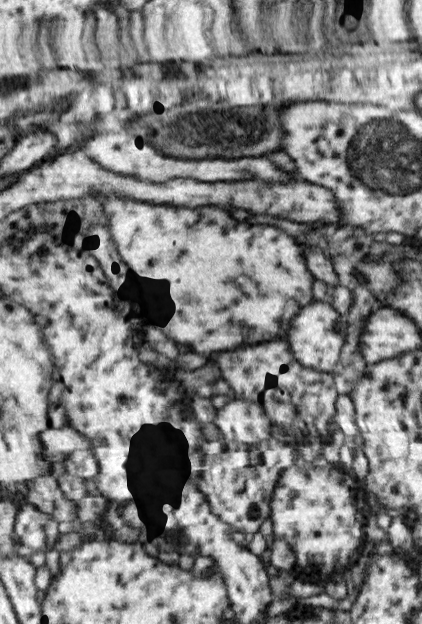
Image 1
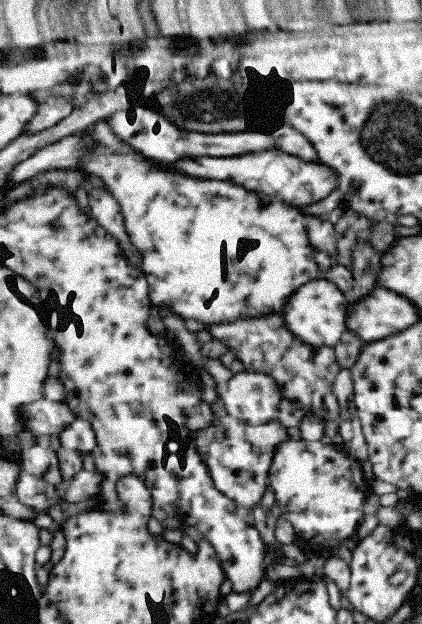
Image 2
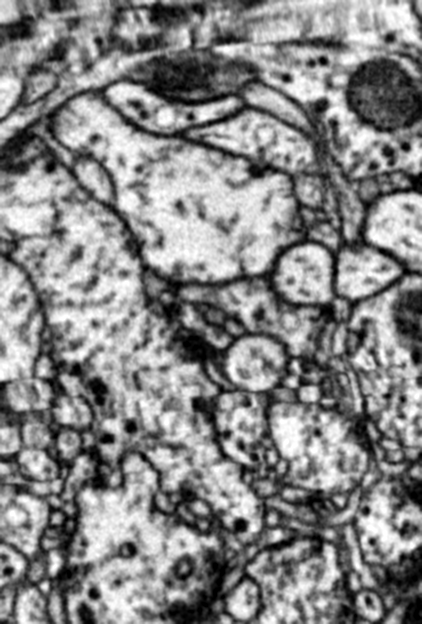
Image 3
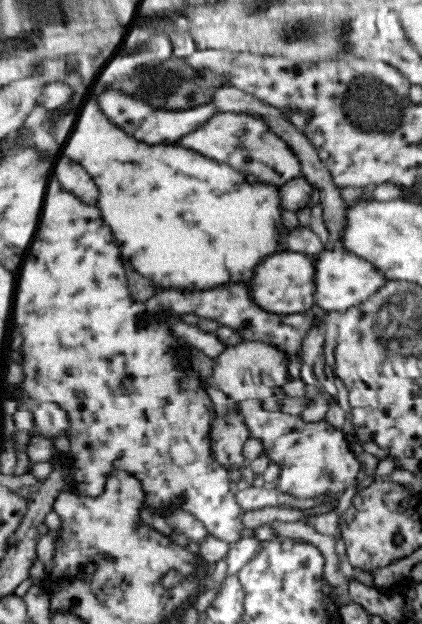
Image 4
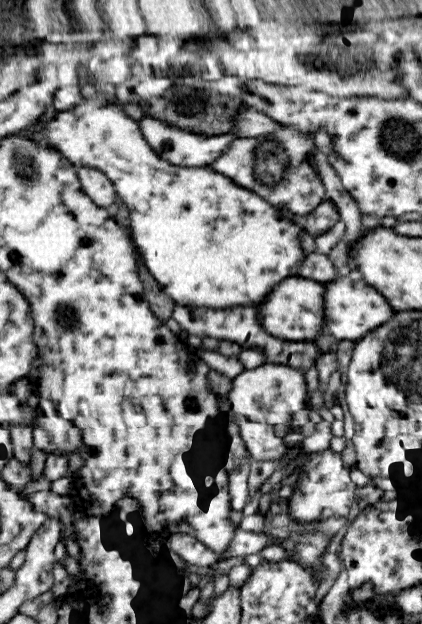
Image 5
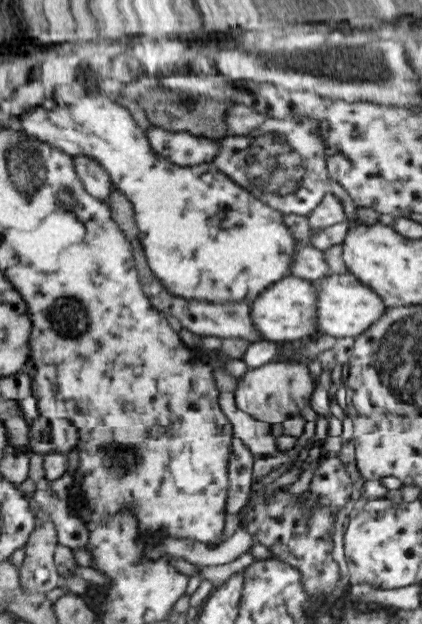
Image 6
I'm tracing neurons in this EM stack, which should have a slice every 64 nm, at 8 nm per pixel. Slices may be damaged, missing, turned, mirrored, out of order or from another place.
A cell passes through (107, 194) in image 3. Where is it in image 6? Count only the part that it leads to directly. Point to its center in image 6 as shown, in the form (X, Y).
(94, 179)

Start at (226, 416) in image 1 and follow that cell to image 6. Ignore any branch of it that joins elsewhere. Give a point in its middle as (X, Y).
(270, 393)

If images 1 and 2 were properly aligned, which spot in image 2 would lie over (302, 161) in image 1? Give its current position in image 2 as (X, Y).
(313, 139)

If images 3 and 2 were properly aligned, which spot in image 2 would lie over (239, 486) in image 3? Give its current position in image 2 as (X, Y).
(232, 520)

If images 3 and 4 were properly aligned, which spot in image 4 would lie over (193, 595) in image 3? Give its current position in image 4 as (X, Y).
(181, 605)

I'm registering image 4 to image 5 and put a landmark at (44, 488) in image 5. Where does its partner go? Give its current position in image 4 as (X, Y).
(25, 470)

